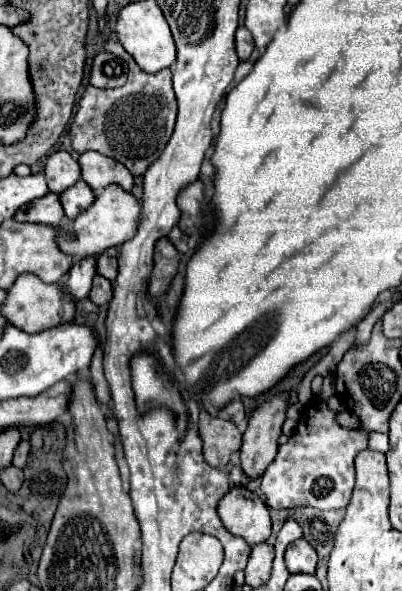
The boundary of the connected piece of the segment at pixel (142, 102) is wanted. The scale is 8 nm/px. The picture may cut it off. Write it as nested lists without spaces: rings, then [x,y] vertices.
[[[104,40],[104,50],[116,56],[122,56],[122,60],[128,64],[130,74],[128,82],[122,88],[86,88],[76,118],[70,124],[70,140],[72,148],[82,154],[86,150],[96,150],[100,154],[106,154],[120,164],[124,164],[134,178],[144,176],[146,168],[158,156],[162,154],[162,148],[168,144],[174,122],[176,122],[176,96],[172,90],[172,74],[168,68],[146,74],[134,58],[118,44],[116,40]]]

